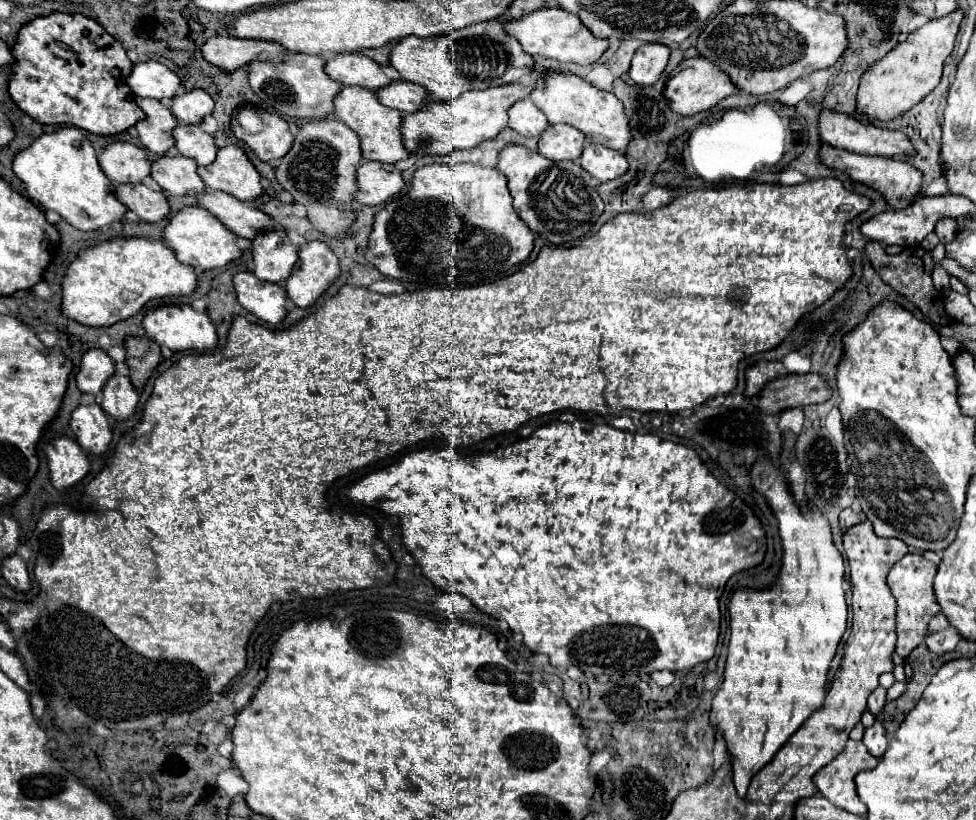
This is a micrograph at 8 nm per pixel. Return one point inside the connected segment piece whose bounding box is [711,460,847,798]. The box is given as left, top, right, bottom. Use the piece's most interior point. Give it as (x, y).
(782, 642)

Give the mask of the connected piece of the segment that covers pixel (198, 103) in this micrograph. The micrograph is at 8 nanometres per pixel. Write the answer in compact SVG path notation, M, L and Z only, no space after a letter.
M191 90L173 100L171 112L183 124L201 124L213 112L213 98L205 90Z

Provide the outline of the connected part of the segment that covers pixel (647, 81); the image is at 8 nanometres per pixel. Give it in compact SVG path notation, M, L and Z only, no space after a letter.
M641 44L633 56L629 76L637 86L653 86L669 60L669 48L663 44Z

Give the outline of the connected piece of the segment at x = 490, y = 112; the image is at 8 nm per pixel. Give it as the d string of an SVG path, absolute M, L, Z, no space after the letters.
M523 82L505 84L503 88L487 88L479 92L465 92L455 102L429 102L425 110L407 114L403 118L403 142L411 154L439 154L445 156L451 150L469 150L485 140L495 138L507 126L507 110L527 98L531 86Z

